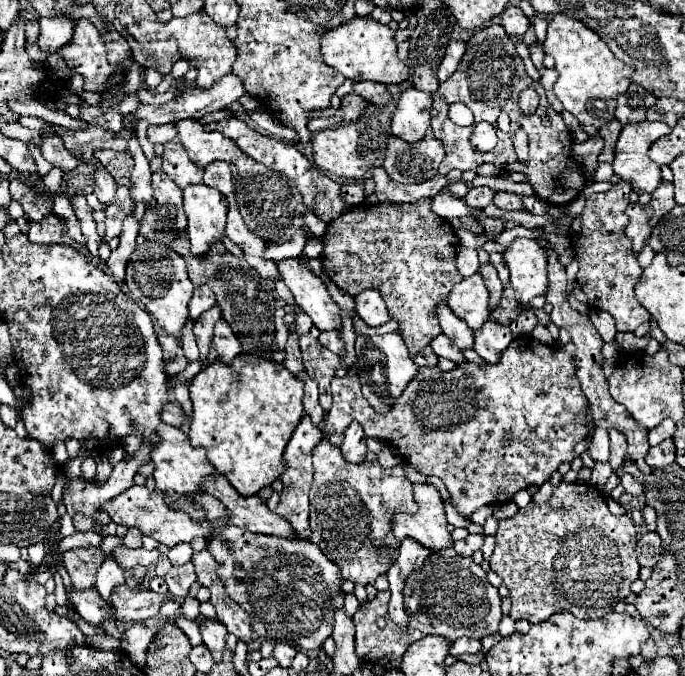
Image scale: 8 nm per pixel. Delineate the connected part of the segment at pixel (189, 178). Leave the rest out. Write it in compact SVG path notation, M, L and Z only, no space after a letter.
M173 138L173 140L165 142L163 148L165 148L165 152L163 152L163 172L167 176L171 176L173 182L179 188L203 182L201 168L197 170L197 166L189 160L189 156L185 154L185 148L181 146L179 138Z

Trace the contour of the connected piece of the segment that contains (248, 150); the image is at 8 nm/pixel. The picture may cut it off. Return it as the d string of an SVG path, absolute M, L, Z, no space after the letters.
M223 118L221 122L217 122L217 130L219 130L221 134L225 134L227 138L235 140L235 144L237 144L245 154L249 154L253 160L263 162L263 164L269 166L276 172L287 176L289 180L297 182L295 186L297 186L297 190L301 190L301 194L305 196L305 202L307 202L309 206L315 204L315 202L313 202L313 194L325 192L325 194L327 194L327 200L315 208L317 214L319 214L319 218L321 218L323 222L331 222L333 218L337 218L339 214L343 214L343 212L349 208L349 204L341 198L341 186L339 186L335 180L331 180L329 176L321 174L317 168L313 168L311 162L309 162L293 144L275 140L275 138L267 138L267 136L263 136L263 134L251 130L251 128L245 124L245 120L241 120L241 118Z

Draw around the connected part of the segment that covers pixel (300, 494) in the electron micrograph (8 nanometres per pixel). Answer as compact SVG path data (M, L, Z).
M305 416L299 426L295 428L289 444L287 444L287 450L285 450L285 464L287 464L287 470L283 472L281 476L281 482L283 482L283 490L281 490L281 502L275 510L275 514L279 514L281 518L285 518L293 530L295 530L295 538L297 540L309 540L309 488L311 488L311 480L313 480L313 462L311 462L311 454L313 454L313 448L315 444L323 438L321 430L315 428L315 424L309 420L309 416Z

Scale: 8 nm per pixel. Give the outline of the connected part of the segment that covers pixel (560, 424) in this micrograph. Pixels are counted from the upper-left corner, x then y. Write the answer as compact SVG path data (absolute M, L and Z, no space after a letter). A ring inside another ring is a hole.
M531 336L513 340L497 364L485 364L479 368L473 362L465 362L451 372L441 372L437 366L419 368L419 374L409 382L387 414L377 414L369 406L361 394L357 376L335 376L331 380L331 394L333 406L325 414L323 434L343 434L353 420L361 422L367 436L381 438L395 446L393 450L417 472L439 476L461 516L471 516L485 504L493 506L507 502L515 492L551 480L551 474L557 472L563 462L575 458L575 444L589 434L587 398L575 376L575 358L563 348L545 346Z

